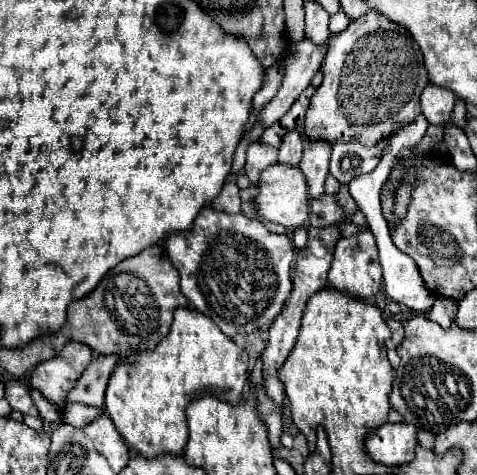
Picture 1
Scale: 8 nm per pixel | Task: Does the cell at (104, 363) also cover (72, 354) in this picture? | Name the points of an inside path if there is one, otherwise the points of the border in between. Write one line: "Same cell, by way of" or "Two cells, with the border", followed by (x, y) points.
Two cells, with the border (62, 406), (66, 395), (74, 388), (76, 381), (88, 368), (94, 355)

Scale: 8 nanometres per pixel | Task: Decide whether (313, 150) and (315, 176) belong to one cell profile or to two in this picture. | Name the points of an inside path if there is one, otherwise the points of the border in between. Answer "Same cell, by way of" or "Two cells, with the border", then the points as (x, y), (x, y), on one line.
Same cell, by way of (308, 164)

